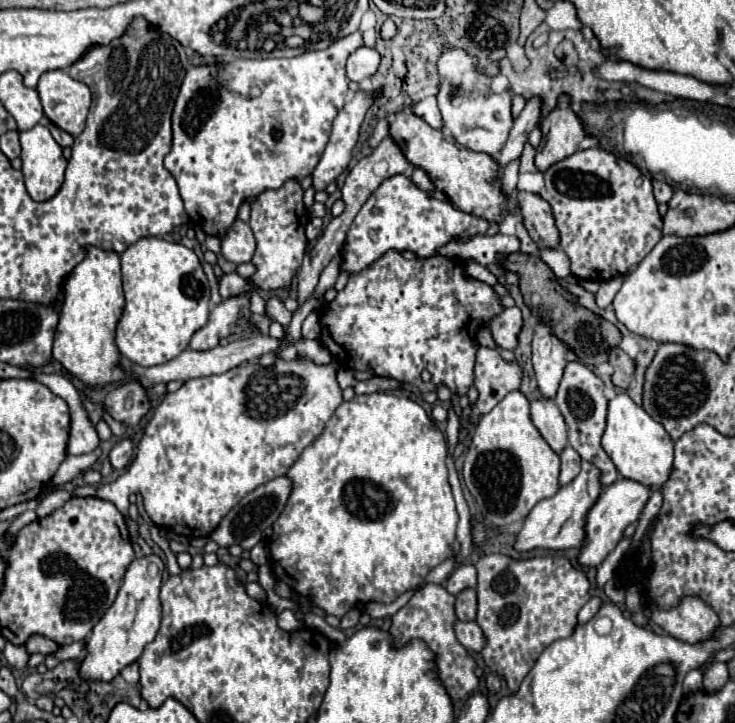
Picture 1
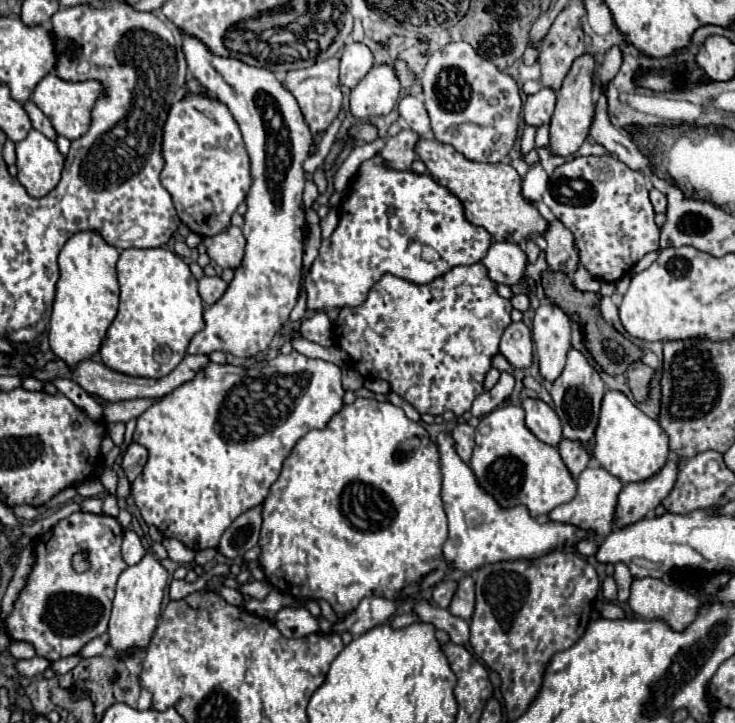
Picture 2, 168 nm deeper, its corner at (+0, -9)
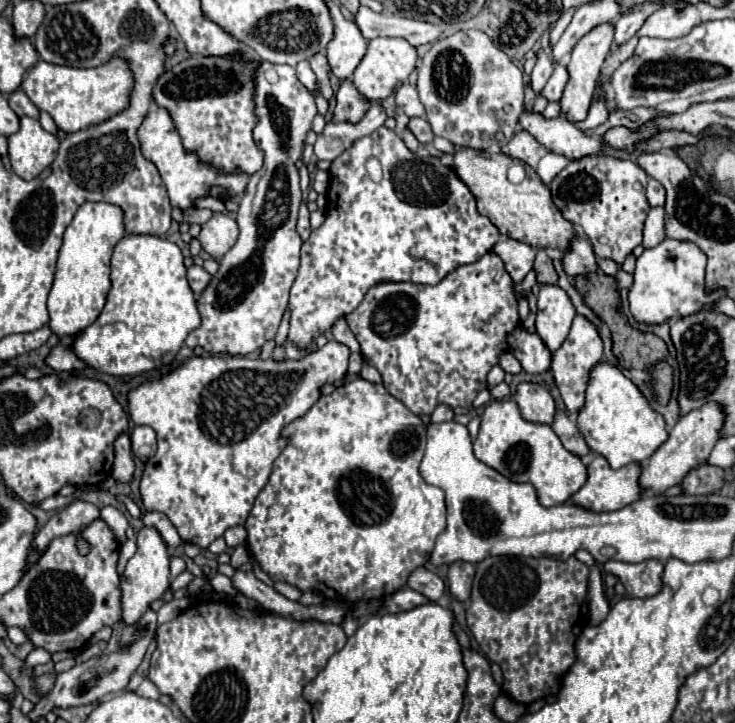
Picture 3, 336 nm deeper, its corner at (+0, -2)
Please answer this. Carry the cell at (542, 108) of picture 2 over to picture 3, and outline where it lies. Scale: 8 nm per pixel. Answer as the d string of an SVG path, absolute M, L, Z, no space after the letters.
M556 64L554 66L554 72L550 76L550 80L546 82L546 86L542 88L540 96L544 96L548 102L558 102L560 96L562 96L562 90L568 82L568 70L564 64Z

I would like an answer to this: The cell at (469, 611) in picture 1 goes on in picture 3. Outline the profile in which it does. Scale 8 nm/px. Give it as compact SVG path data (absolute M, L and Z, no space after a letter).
M454 562L454 564L450 564L448 586L450 586L452 596L458 602L466 602L470 598L472 580L474 580L474 564L468 564L468 562Z

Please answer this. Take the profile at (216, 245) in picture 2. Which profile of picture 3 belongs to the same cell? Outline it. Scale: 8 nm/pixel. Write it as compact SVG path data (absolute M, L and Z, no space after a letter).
M214 214L206 224L202 224L198 240L212 258L220 260L238 240L238 224L230 216Z

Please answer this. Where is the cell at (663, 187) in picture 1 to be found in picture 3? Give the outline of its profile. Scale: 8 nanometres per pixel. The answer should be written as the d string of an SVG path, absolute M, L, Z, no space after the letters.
M650 178L650 180L648 180L648 186L646 186L646 196L648 196L650 206L664 206L664 198L666 198L664 186L662 186L660 182L656 182L654 178Z

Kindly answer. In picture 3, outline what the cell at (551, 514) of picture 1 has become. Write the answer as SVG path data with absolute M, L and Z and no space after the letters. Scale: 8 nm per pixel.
M596 456L588 464L586 484L570 500L572 504L592 512L620 510L620 506L628 506L628 502L636 502L636 498L640 498L638 474L638 464L614 470L602 456Z

